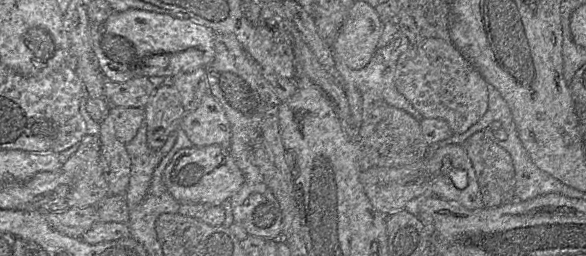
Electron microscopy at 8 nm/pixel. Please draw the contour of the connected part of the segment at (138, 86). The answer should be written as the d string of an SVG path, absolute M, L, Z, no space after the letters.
M135 77L122 83L106 79L104 98L111 106L144 108L156 87L147 77Z

